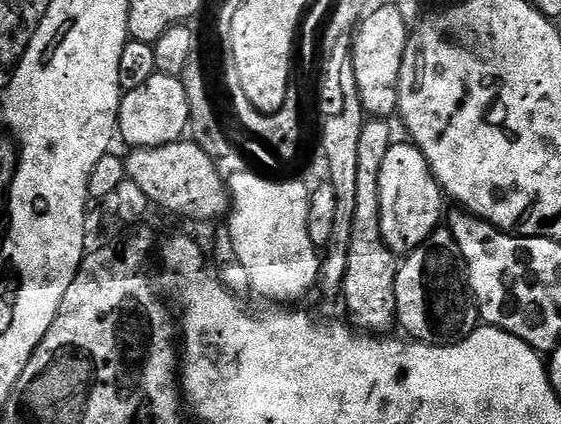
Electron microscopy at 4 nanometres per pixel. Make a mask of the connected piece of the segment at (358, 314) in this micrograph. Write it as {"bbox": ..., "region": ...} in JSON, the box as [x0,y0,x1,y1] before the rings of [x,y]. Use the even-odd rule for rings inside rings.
{"bbox":[342,118,399,333],"region":[[[371,118],[360,133],[356,180],[356,217],[352,221],[352,241],[348,249],[348,273],[342,282],[342,295],[350,310],[349,322],[366,333],[386,333],[396,323],[396,277],[399,260],[382,239],[380,229],[380,169],[384,156],[396,141],[389,122]]]}

